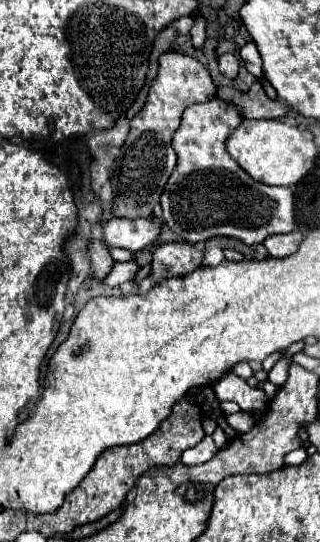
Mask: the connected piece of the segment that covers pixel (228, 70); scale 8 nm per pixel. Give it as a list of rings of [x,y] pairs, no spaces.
[[[226,53],[226,55],[219,56],[218,67],[219,70],[226,75],[226,77],[234,79],[234,77],[238,76],[240,60],[235,54]]]

